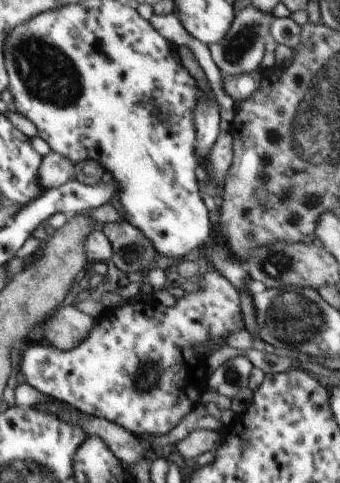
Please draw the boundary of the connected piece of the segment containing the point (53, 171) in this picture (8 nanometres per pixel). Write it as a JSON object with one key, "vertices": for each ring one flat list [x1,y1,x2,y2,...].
{"vertices":[[52,151,42,157,38,171,38,184,44,189,44,192,48,189,57,189,71,179,74,168,72,161]]}

